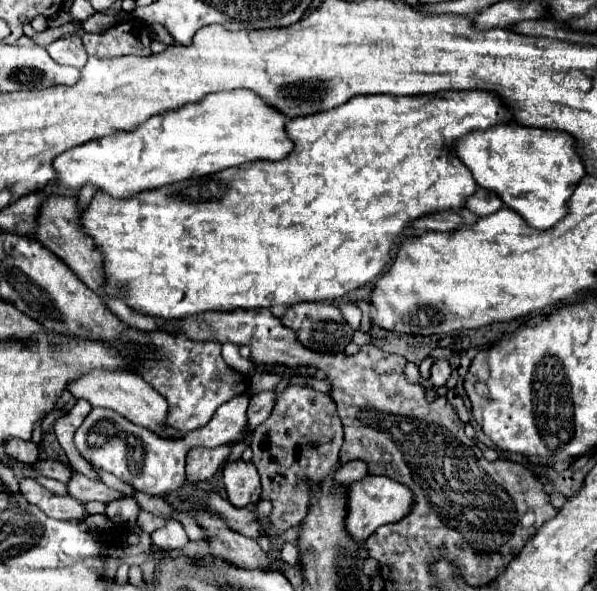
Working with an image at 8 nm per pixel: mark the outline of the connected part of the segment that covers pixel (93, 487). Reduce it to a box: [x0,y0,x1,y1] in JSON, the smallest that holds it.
[67,472,125,502]

